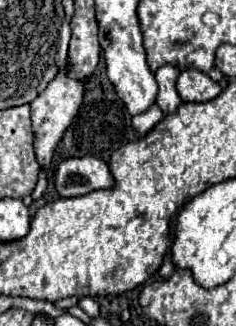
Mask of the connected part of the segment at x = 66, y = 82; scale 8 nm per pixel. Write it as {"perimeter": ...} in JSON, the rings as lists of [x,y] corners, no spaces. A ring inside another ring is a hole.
{"perimeter":[[[62,68],[58,72],[58,76],[48,84],[48,88],[30,104],[32,108],[32,128],[34,128],[34,152],[38,158],[38,164],[42,166],[42,170],[50,168],[52,156],[56,146],[60,144],[60,140],[64,138],[64,132],[70,128],[74,116],[80,110],[82,104],[82,96],[84,96],[84,86],[80,80],[68,78],[66,76],[66,68]]]}

